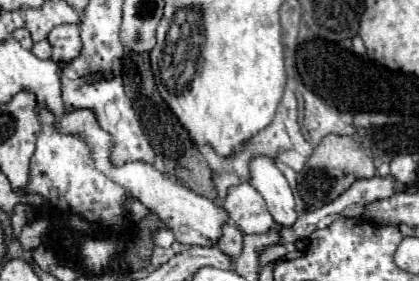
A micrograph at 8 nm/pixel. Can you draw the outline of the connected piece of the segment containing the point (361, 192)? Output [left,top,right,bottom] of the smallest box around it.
[278,177,394,243]

